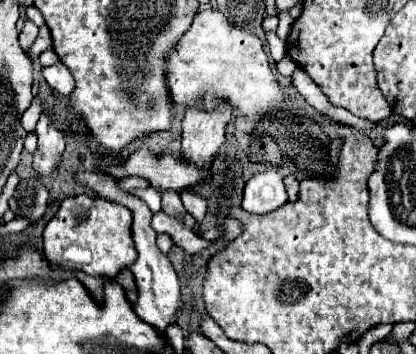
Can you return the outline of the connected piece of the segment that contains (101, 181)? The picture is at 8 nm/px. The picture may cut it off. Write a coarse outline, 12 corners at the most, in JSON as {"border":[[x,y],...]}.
{"border":[[93,171],[75,181],[133,213],[129,267],[141,321],[165,335],[183,309],[169,257],[155,245],[145,201]]}

